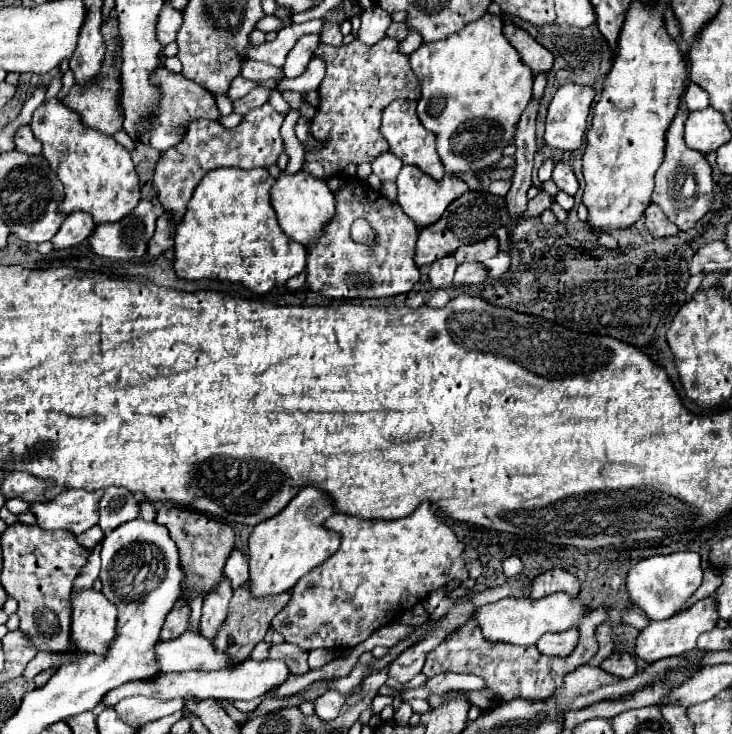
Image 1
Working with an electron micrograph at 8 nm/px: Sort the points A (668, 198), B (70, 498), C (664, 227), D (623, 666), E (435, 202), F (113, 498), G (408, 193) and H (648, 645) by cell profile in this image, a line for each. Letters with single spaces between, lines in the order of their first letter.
A
B
C
D
E G
F
H

